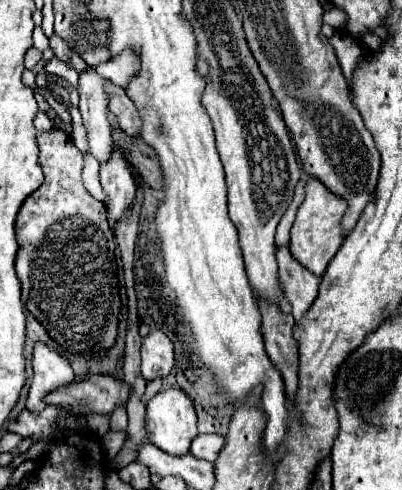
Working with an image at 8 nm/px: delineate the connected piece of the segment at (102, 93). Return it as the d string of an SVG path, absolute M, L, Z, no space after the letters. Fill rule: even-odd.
M87 68L85 72L79 74L79 90L81 90L79 110L83 116L83 124L87 128L91 154L99 162L103 162L109 158L113 143L111 124L107 120L109 114L107 80L101 78L97 72L91 72L91 68Z

